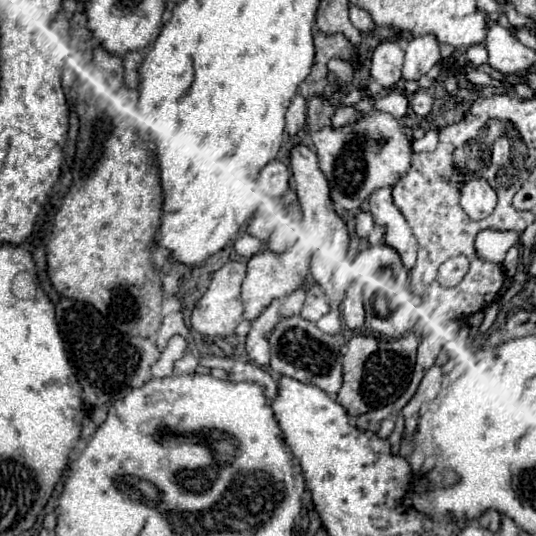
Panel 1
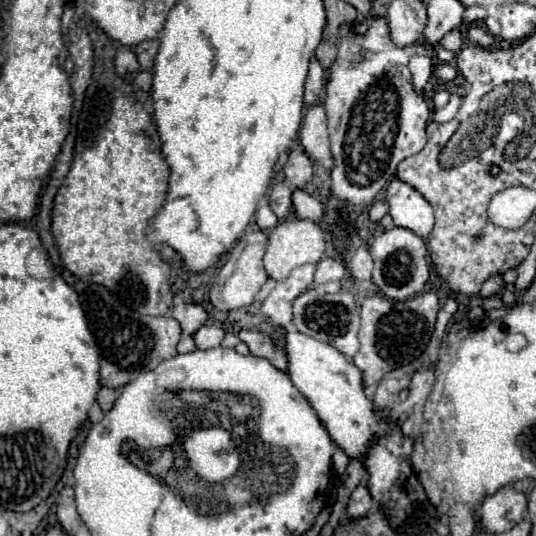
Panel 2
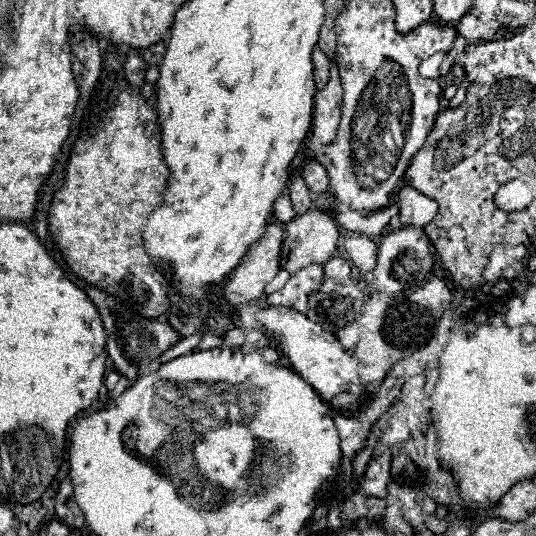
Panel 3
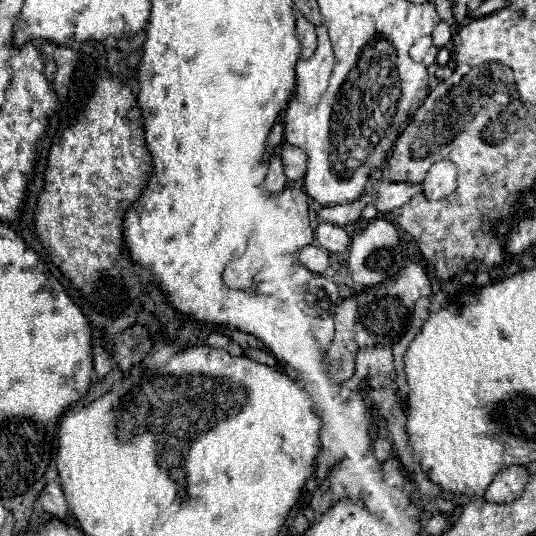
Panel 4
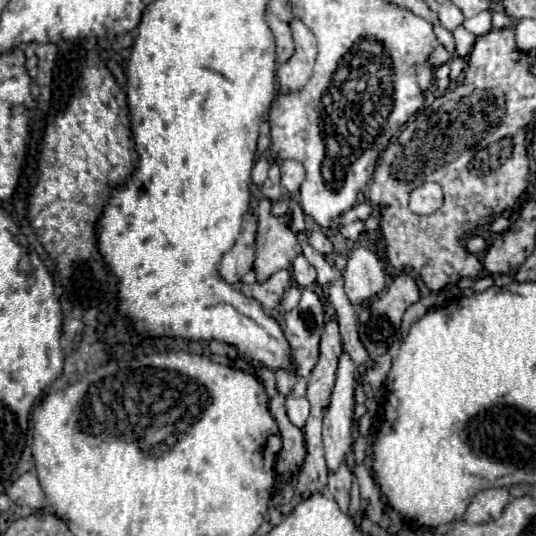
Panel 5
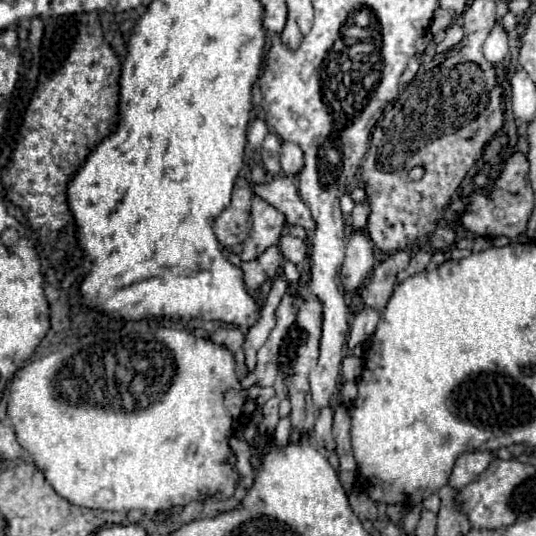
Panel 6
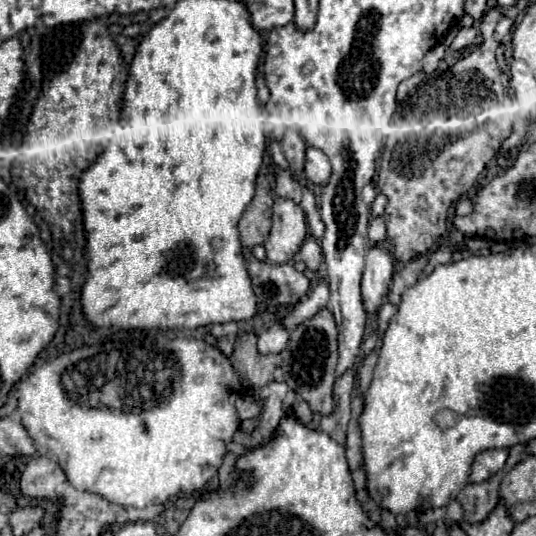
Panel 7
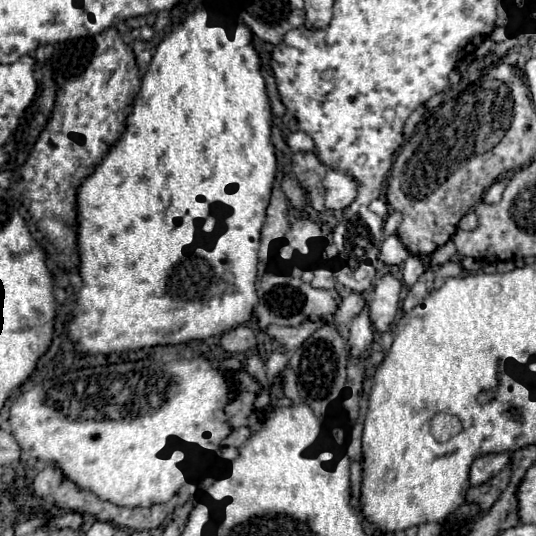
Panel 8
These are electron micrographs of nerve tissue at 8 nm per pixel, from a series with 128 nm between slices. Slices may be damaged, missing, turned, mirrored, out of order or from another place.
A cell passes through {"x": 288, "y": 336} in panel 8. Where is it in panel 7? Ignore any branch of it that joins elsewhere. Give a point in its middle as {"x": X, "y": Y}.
{"x": 318, "y": 298}

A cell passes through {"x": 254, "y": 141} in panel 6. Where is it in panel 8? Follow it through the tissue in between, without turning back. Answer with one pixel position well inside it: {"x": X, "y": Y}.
{"x": 300, "y": 142}

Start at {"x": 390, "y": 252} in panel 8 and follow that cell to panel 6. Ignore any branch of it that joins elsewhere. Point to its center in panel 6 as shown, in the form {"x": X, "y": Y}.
{"x": 359, "y": 216}

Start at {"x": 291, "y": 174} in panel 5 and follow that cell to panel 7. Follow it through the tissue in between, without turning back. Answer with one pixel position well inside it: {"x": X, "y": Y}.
{"x": 318, "y": 166}

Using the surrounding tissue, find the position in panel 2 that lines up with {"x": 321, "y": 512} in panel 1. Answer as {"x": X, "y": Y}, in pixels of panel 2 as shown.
{"x": 353, "y": 478}

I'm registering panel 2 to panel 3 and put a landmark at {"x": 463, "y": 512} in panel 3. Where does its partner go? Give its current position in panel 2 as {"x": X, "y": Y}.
{"x": 452, "y": 522}

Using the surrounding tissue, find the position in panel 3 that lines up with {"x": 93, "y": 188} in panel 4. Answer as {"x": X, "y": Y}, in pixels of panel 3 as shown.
{"x": 108, "y": 191}

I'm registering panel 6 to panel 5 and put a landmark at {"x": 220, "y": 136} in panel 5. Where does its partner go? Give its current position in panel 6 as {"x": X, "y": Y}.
{"x": 215, "y": 104}

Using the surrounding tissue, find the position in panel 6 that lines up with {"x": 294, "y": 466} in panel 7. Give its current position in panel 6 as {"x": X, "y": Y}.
{"x": 274, "y": 465}

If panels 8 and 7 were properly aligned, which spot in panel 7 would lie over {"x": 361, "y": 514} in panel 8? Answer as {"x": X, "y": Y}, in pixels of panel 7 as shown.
{"x": 352, "y": 501}

